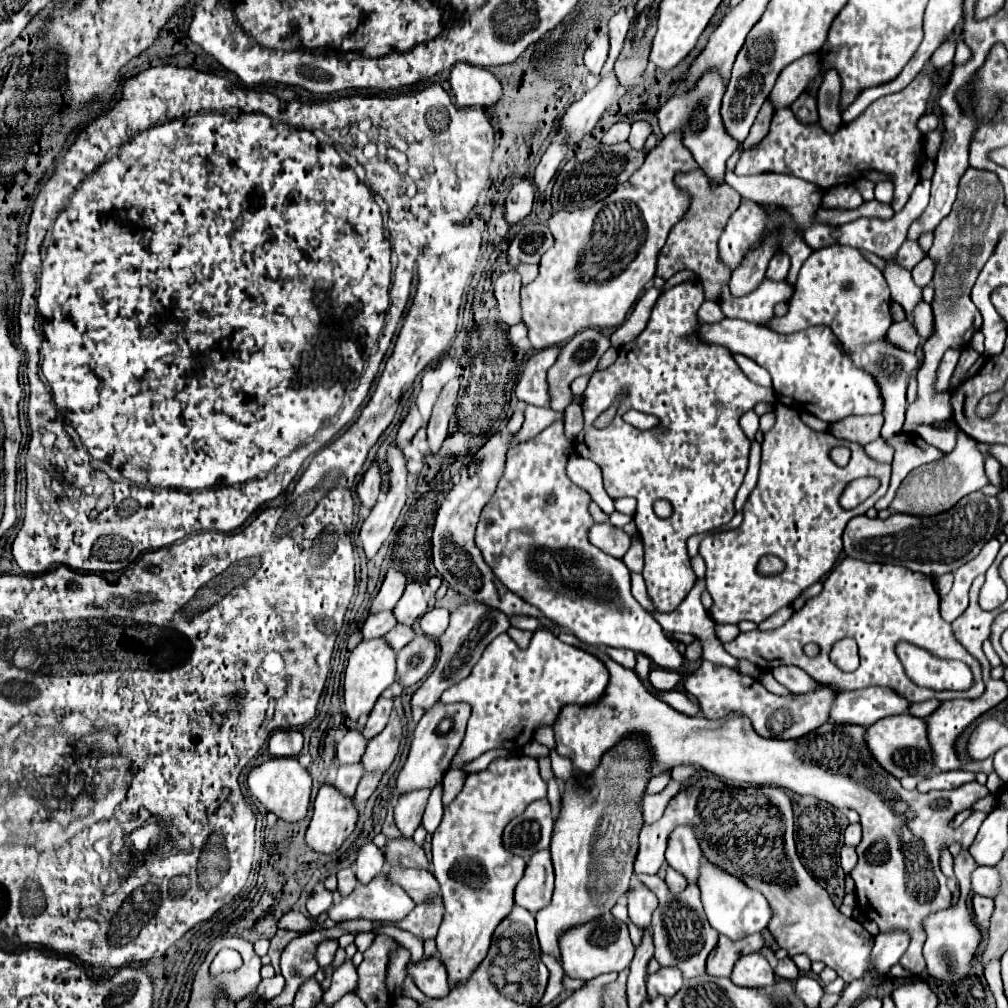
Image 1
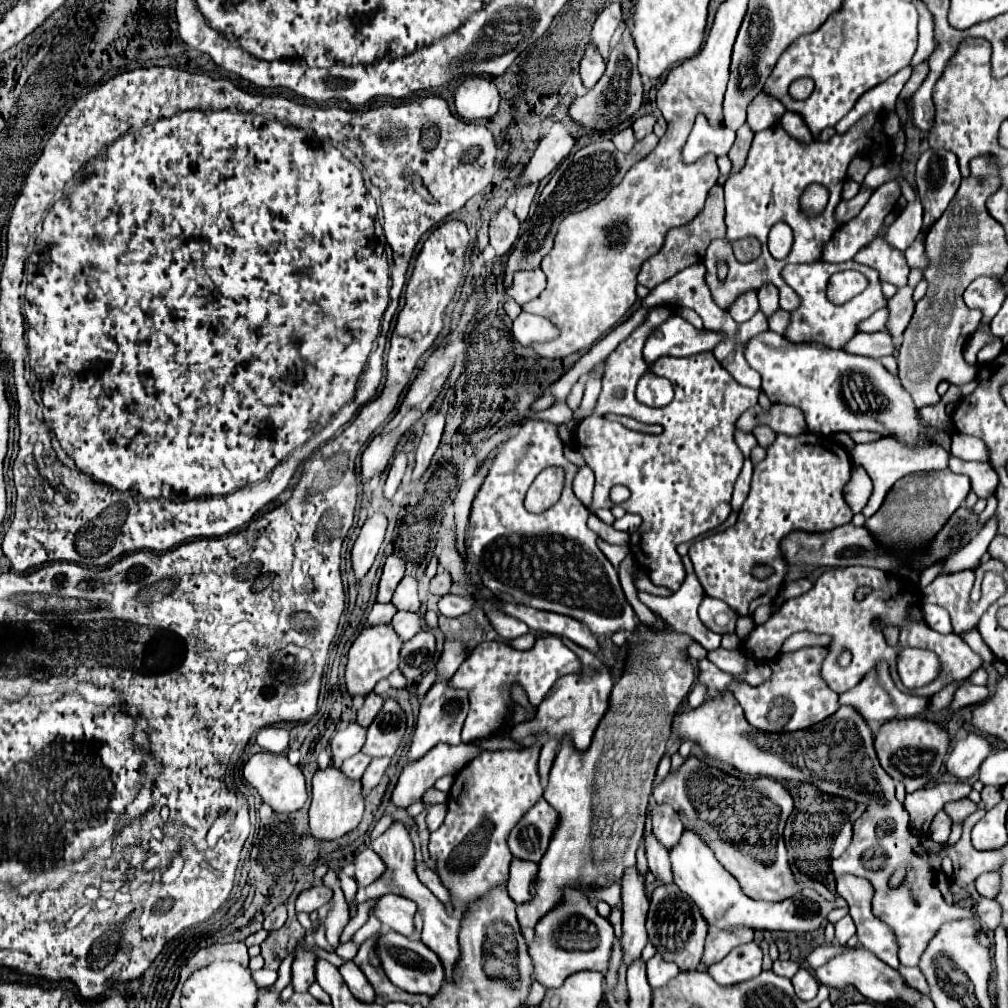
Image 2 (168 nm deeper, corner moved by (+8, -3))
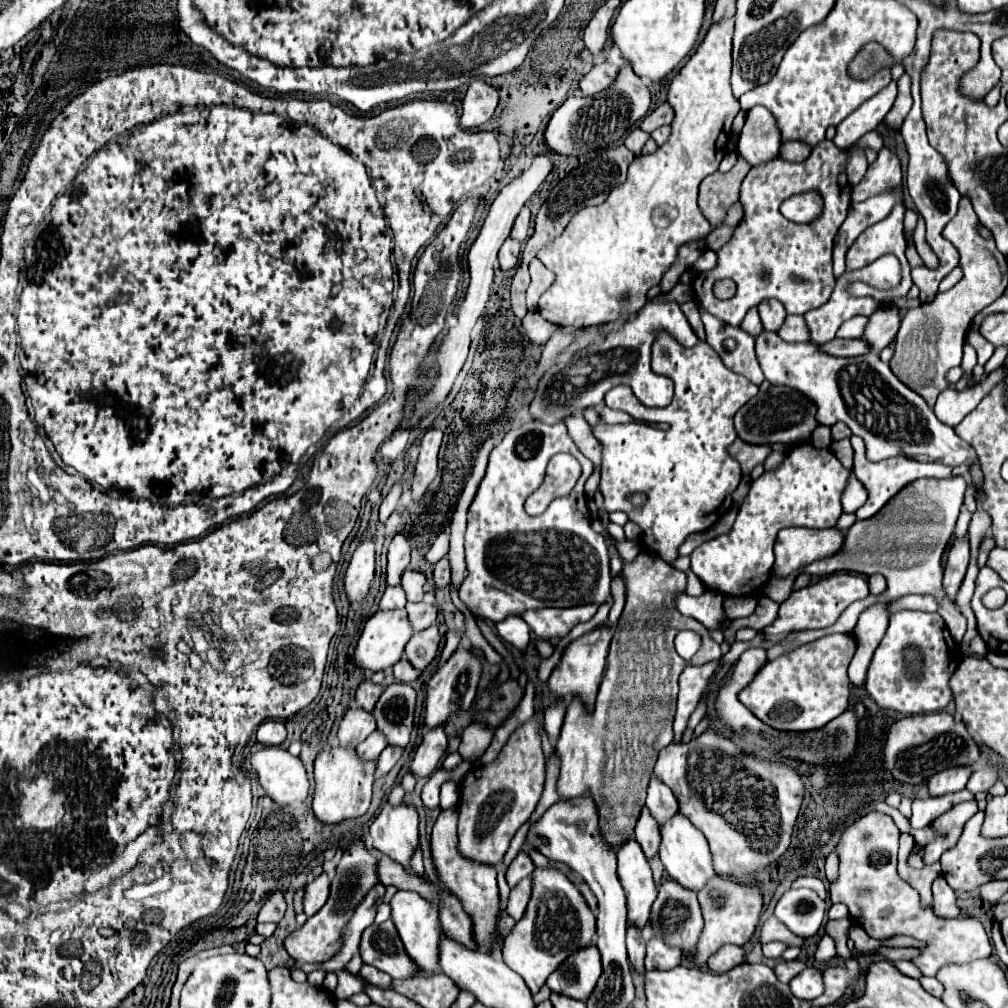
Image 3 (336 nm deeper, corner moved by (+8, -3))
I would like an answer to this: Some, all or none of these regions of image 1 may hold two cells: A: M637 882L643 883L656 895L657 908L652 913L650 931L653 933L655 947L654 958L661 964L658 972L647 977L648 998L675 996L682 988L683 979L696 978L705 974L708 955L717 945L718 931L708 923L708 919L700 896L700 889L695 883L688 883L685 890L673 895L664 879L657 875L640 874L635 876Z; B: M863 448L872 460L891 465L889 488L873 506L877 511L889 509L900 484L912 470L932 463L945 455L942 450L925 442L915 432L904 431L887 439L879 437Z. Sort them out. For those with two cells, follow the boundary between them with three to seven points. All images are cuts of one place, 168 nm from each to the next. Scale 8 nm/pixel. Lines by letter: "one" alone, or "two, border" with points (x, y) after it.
A: two, border (661, 966), (673, 965), (677, 967), (683, 978)
B: two, border (885, 439), (884, 441), (892, 449), (891, 464)

